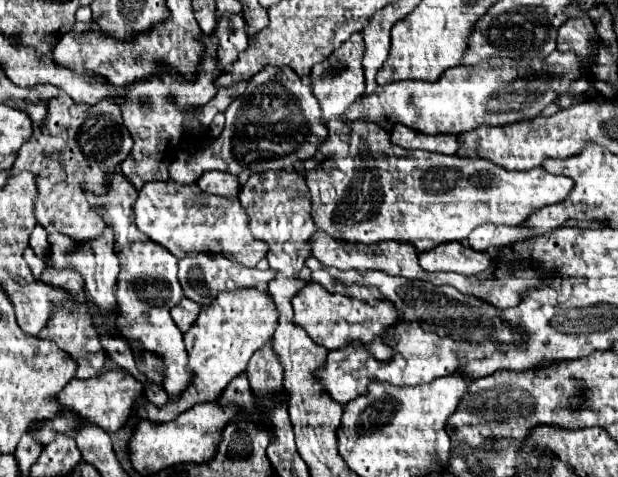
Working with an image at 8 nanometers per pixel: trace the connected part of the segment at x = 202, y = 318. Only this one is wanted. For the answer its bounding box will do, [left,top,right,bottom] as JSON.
[137,288,277,422]

